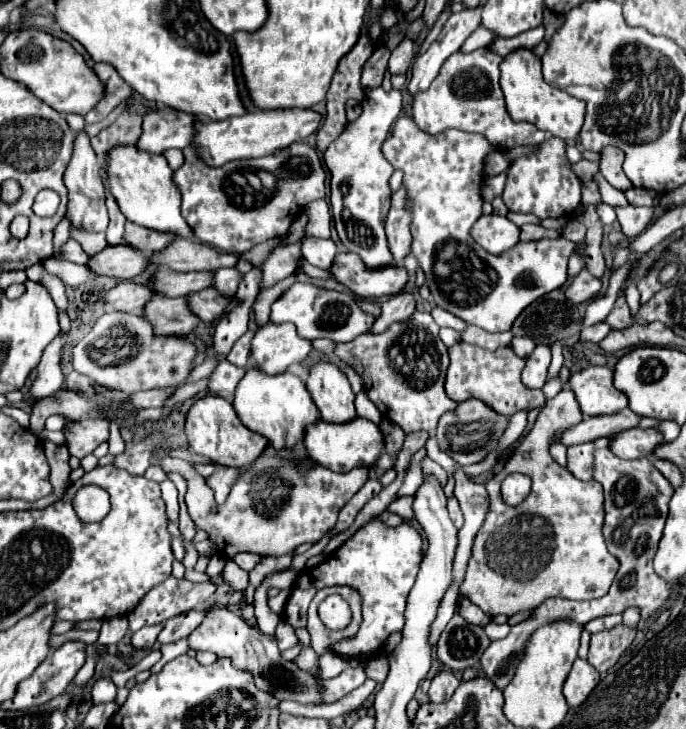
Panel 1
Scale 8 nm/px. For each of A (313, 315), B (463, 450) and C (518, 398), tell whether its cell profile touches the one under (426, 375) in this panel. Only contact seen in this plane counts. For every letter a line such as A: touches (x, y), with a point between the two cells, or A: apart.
A: touches (352, 339)
B: touches (441, 416)
C: touches (445, 378)

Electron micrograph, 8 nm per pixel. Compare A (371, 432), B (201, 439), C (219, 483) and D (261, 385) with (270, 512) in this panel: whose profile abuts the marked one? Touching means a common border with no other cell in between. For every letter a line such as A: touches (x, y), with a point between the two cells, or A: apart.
A: touches (340, 472)
B: touches (258, 457)
C: touches (233, 486)
D: touches (275, 449)

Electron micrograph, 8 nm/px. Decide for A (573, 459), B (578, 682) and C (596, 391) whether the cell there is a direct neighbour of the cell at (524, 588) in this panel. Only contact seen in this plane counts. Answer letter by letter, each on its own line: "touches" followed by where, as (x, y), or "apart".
A: touches (575, 476)
B: apart
C: touches (576, 399)

